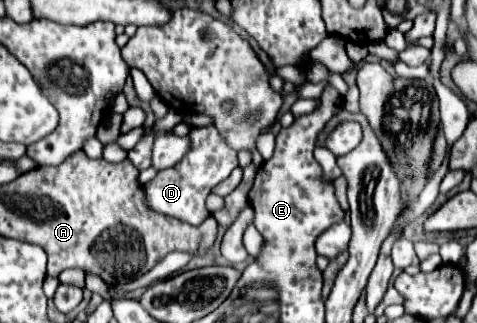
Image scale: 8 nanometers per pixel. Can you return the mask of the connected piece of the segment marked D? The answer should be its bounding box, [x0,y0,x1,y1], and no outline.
[142,126,238,226]

